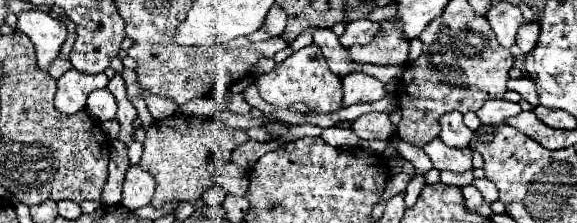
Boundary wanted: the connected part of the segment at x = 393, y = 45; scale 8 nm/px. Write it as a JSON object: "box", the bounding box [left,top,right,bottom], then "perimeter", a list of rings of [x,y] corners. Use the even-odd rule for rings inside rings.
{"box":[348,21,408,65],"perimeter":[[[386,21],[368,45],[348,47],[348,55],[356,63],[372,63],[372,65],[404,65],[408,61],[408,39],[396,31],[394,21]]]}

